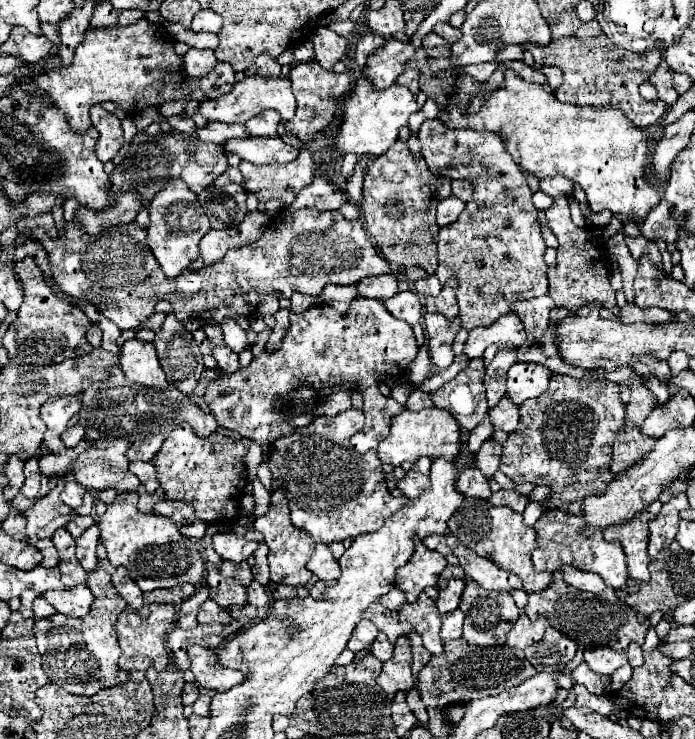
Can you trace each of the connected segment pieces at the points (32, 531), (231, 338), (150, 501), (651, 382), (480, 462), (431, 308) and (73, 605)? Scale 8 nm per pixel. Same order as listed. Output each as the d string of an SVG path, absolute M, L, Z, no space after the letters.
M60 480L56 484L56 488L52 488L52 492L48 492L44 498L40 498L32 508L28 508L24 512L26 518L26 536L36 536L40 528L44 528L54 516L58 514L70 514L72 510L60 500L60 492L64 488L64 480Z
M224 320L220 328L224 332L224 342L228 344L228 348L232 348L234 352L242 352L246 348L246 332L234 320Z
M142 486L138 488L138 494L140 494L140 500L138 500L138 510L140 512L152 512L154 504L160 502L160 500L164 500L164 496L166 496L162 488L158 488L154 494L146 494Z
M644 376L644 386L650 388L654 392L654 396L658 396L658 404L664 404L670 398L668 388L656 376Z
M486 440L482 444L482 448L476 454L476 466L482 470L482 474L490 480L494 478L494 472L498 470L498 460L500 460L500 452L502 452L502 444L494 444L490 440Z
M452 280L448 284L442 286L442 292L438 296L426 296L426 310L428 312L438 312L444 318L452 320L458 316L458 302L456 302L456 288L452 284Z
M80 584L70 590L48 590L44 598L60 612L72 618L82 618L88 614L92 604L92 592L86 584Z

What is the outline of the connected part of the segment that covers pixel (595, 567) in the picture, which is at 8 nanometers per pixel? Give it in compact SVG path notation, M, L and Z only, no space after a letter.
M560 508L546 510L534 524L534 528L538 532L538 548L532 552L534 568L554 572L560 566L570 564L578 570L588 570L588 572L600 574L602 580L606 582L606 586L610 586L614 590L626 590L628 571L624 550L616 542L606 542L600 530L596 530L592 536L584 536L582 522L586 522L584 516L574 516Z

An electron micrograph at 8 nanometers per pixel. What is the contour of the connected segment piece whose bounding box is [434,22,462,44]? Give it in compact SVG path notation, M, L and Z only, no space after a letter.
M440 22L440 24L436 24L434 32L436 32L438 36L442 36L444 40L448 40L450 44L452 44L452 42L458 42L458 40L462 38L462 32L460 32L458 28L452 28L452 26L450 26L450 24L446 24L446 22Z

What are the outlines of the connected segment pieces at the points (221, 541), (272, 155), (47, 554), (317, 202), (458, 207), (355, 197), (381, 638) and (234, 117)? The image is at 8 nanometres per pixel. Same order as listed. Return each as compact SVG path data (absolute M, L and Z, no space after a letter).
M218 532L212 538L212 546L220 554L220 558L242 562L258 548L258 542L246 540L244 536L238 536L236 532Z
M280 136L276 138L240 138L228 140L222 144L222 152L236 154L252 164L270 164L270 162L292 162L298 156L298 150L288 146Z
M50 538L38 540L36 548L42 552L42 562L40 562L40 564L42 564L44 568L54 568L54 566L58 566L58 554L56 554L56 548L54 548L54 544L52 544Z
M316 176L314 182L298 192L292 204L284 206L288 212L296 212L302 208L314 208L314 210L338 210L346 202L346 196L334 188L332 182L328 182L322 176Z
M448 196L444 200L440 200L438 204L438 214L436 214L436 220L438 220L438 226L446 226L446 224L452 224L460 212L464 210L464 202L456 196Z
M362 156L360 160L358 160L358 164L356 164L356 168L354 168L354 174L348 178L348 182L346 182L346 190L348 190L348 194L350 194L350 200L352 202L360 202L360 194L362 194L362 182L364 182L364 168L368 166L368 162L366 162L368 158L366 156Z
M380 632L378 634L378 638L374 640L374 644L372 644L372 648L370 648L370 652L372 652L372 656L374 658L378 658L380 662L386 662L390 656L392 656L392 644L390 644L390 640Z
M246 76L242 82L236 82L234 90L228 92L226 96L220 96L218 100L206 100L200 104L200 112L206 120L220 120L226 124L244 124L250 118L258 116L262 110L272 108L276 110L284 120L290 120L296 112L296 100L292 94L292 80L290 76Z

